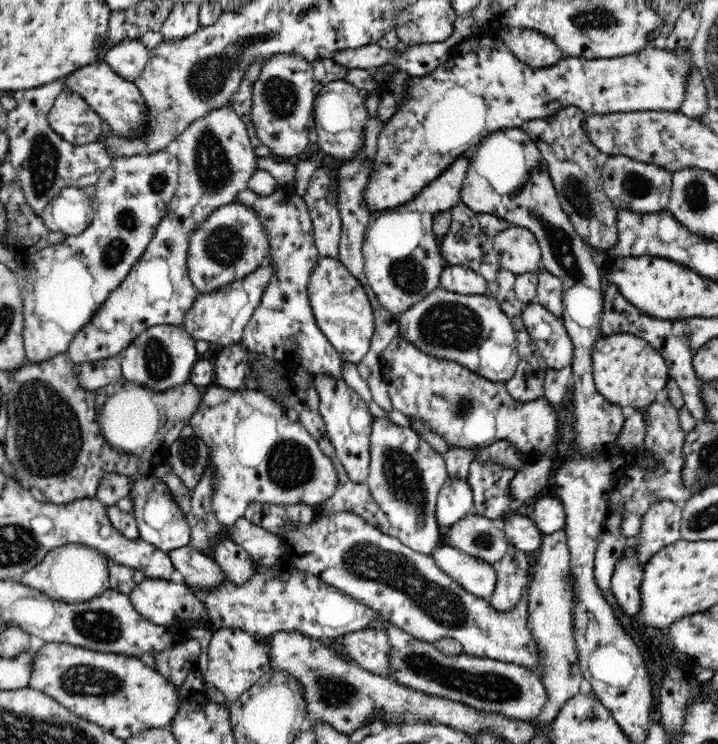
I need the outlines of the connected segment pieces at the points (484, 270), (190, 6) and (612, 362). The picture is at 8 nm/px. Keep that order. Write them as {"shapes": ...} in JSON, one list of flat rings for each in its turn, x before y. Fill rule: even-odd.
{"shapes":[[[462,201,450,208,451,222,448,232,439,238,440,250,444,261,448,265,461,265,468,267,480,274,488,285,490,298,495,299,500,290,498,274,501,272,499,257,493,247,493,237,484,234,480,230,480,223,476,213,468,208]],[[178,3,170,11,168,18,160,27,162,40,173,41,194,34,200,27,198,23,199,4,198,3]],[[630,334,601,336,592,350,592,374,598,393,613,405,635,410,648,407,664,391,668,367,664,358,642,338]]]}

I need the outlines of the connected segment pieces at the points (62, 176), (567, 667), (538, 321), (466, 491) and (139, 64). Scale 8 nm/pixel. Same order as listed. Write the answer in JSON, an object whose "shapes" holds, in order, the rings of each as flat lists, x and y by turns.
{"shapes":[[[53,81,30,90,15,91,16,106,7,112,6,130,9,140,10,160,16,169,16,178,24,193,26,204,34,215,41,216,46,205,62,190,68,187,84,189,96,184,100,175,113,161,106,153,102,140,85,145,66,142,48,123,48,112,62,92,63,82]],[[565,531,543,535,536,573,531,577,526,592,527,625,538,643,541,656,539,667,534,671,541,678,547,692,544,708,535,718,535,722,539,722,541,726,550,724,552,718,558,714,558,710,564,706,564,702,578,694,583,678,573,632,572,599,570,599,572,587,570,583,566,583,566,576,570,572,570,553]],[[530,304,522,311,522,320,549,369,562,370,570,366,573,343,561,317,540,304]],[[447,477,436,500,436,523,440,530,454,526,464,515,476,513,472,489,466,480]],[[140,40,122,41,108,48,106,64,121,78,133,82,142,75,148,62,149,50]]]}

